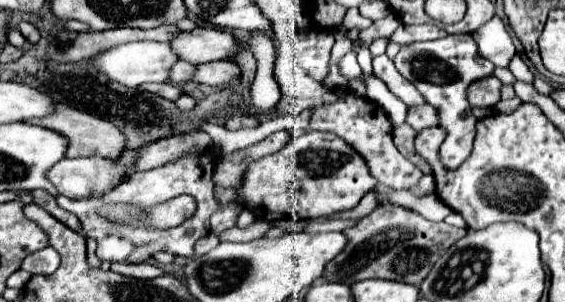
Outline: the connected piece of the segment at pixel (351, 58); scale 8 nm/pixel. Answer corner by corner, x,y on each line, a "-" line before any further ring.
348,52
348,54
342,58
340,70
342,70
342,74
344,74
348,80
350,80
350,78
364,78
364,76
362,76
362,70
360,70
360,66
358,66
358,62
356,62
356,54
352,54
352,52

